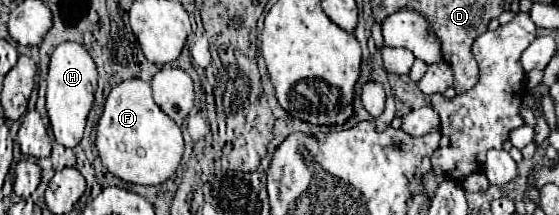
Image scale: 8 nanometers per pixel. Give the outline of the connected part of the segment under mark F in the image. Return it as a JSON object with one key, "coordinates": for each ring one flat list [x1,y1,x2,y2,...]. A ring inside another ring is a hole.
{"coordinates":[[128,79,112,87,96,127,96,149,104,167,126,183,160,185,178,169,184,139,180,127,154,103,150,83]]}

